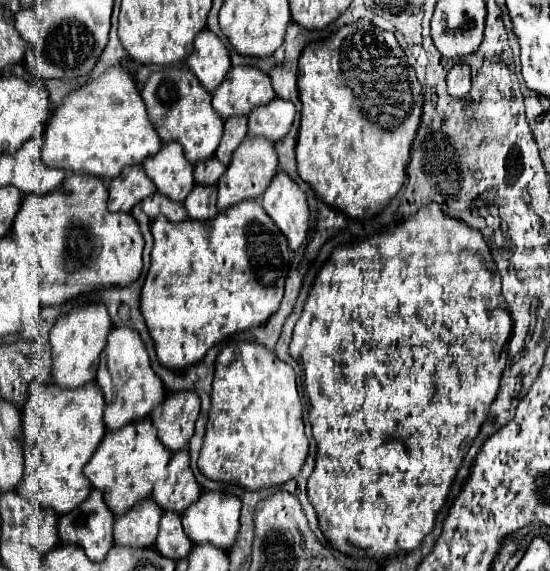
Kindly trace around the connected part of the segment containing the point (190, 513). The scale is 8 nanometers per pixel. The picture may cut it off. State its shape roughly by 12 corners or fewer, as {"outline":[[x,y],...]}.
{"outline":[[204,492],[182,514],[194,544],[228,550],[240,530],[240,500]]}

